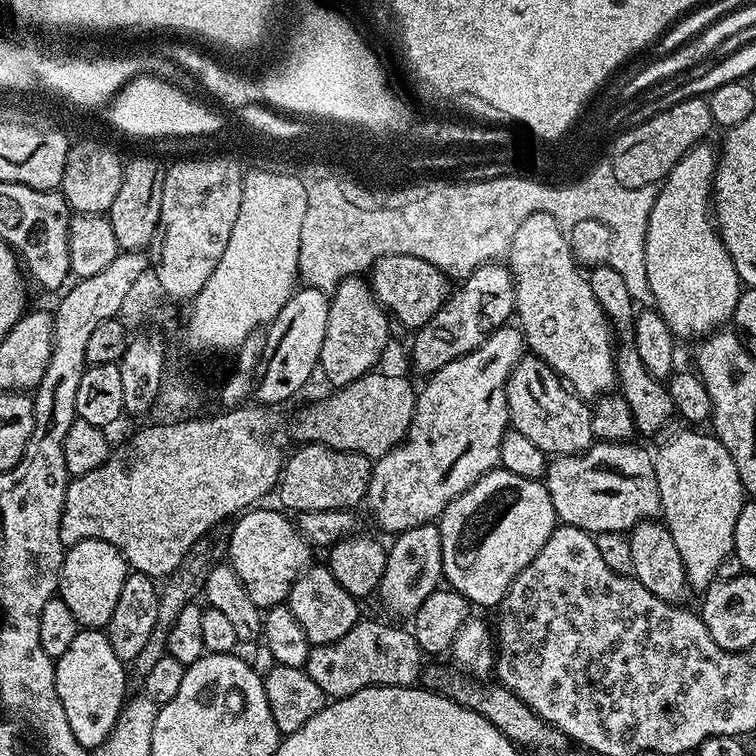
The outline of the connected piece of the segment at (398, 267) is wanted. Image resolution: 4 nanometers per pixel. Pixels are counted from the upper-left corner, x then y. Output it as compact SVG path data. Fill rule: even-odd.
M406 254L381 256L370 269L370 287L380 307L394 317L395 323L397 320L409 330L420 328L438 314L450 295L448 284L449 277L438 265Z

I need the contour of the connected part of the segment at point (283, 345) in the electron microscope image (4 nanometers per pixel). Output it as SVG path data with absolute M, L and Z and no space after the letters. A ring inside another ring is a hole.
M301 287L267 327L266 349L254 373L255 399L266 406L278 406L300 391L317 371L322 341L329 317L329 295L317 288Z

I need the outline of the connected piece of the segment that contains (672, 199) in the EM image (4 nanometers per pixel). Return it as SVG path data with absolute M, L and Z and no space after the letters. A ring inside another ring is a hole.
M701 142L688 151L664 177L660 193L653 209L650 210L648 229L645 236L645 258L647 277L654 290L656 311L662 314L666 326L670 326L673 336L681 341L699 341L713 332L723 329L731 321L738 306L742 291L742 281L734 262L722 242L714 223L712 207L712 177L716 174L718 152L708 142Z

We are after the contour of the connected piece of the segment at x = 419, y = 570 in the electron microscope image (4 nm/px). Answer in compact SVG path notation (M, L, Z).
M437 523L431 524L423 524L422 526L411 527L410 530L406 530L404 532L397 533L397 536L393 539L395 540L393 544L389 545L388 548L388 558L386 562L386 570L384 571L382 582L380 583L378 589L378 597L380 596L380 600L382 602L383 608L392 616L398 616L400 618L410 618L417 612L417 610L422 606L422 602L430 596L436 589L439 589L441 582L443 581L443 573L444 567L442 566L442 540L441 540L441 532L440 527Z

